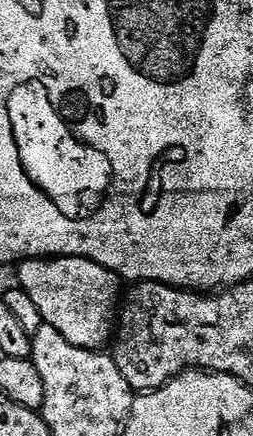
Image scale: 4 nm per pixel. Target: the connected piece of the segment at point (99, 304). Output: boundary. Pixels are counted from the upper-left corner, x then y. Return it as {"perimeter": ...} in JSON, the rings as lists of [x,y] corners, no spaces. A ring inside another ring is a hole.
{"perimeter":[[[30,258],[19,263],[18,270],[19,289],[24,290],[30,300],[34,300],[38,312],[42,312],[44,325],[62,332],[62,336],[66,336],[66,340],[70,340],[70,344],[78,348],[103,351],[113,341],[114,327],[118,322],[118,307],[122,302],[122,282],[114,272],[85,258]]]}

